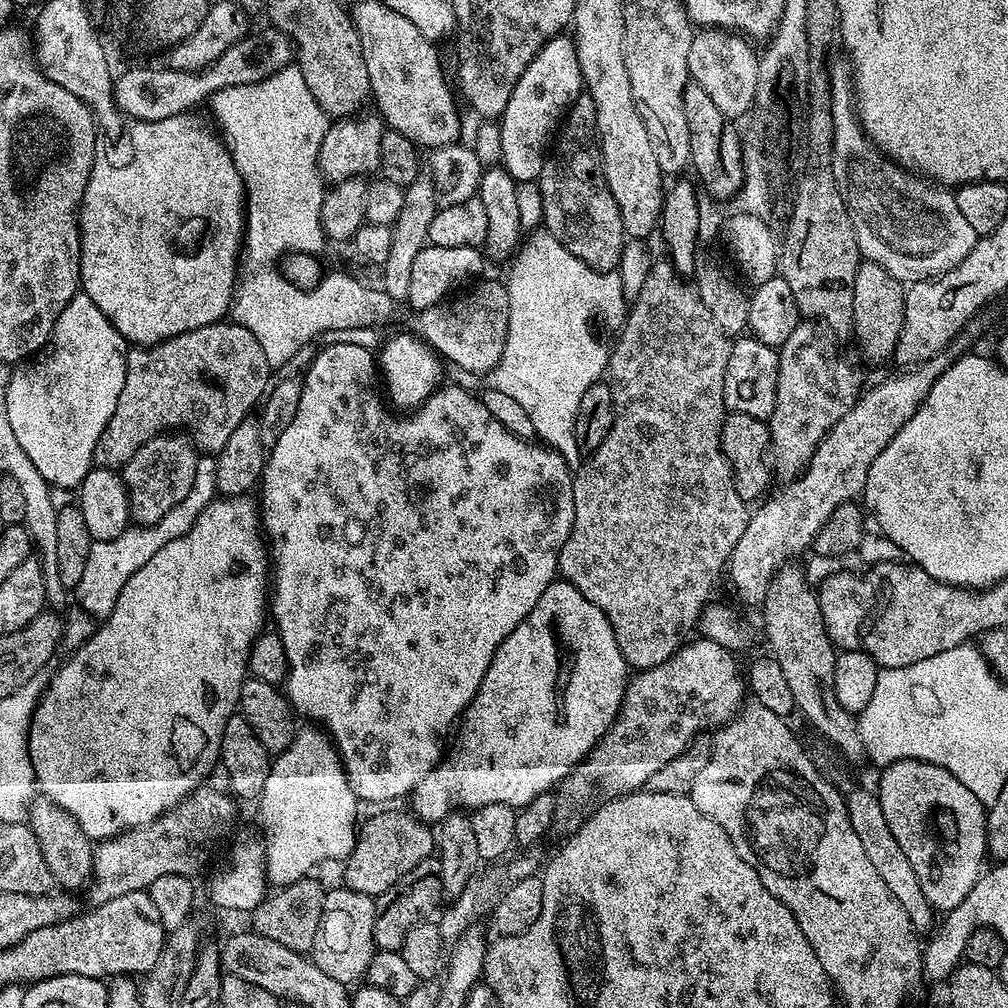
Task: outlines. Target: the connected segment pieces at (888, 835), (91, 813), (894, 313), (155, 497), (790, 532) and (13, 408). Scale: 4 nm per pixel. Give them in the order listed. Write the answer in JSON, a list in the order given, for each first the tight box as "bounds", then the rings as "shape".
[{"bounds":[846,788,934,930],"shape":[[[856,788],[852,793],[847,793],[846,803],[850,826],[854,826],[854,834],[858,834],[858,839],[861,840],[862,847],[866,849],[874,870],[882,874],[882,882],[886,882],[890,894],[894,894],[894,898],[902,902],[913,928],[923,930],[929,927],[928,929],[931,929],[934,909],[926,902],[918,886],[918,874],[914,874],[914,866],[910,866],[910,858],[906,858],[902,846],[898,846],[898,838],[894,838],[890,826],[886,823],[886,814],[882,814],[879,795],[875,791],[867,792],[864,788]]]},{"bounds":[28,495,270,842],"shape":[[[251,495],[230,496],[227,498],[217,498],[210,501],[206,506],[206,510],[202,510],[202,514],[198,514],[198,518],[194,522],[194,526],[190,526],[190,530],[186,534],[182,534],[182,538],[174,538],[174,542],[166,542],[166,546],[162,546],[162,550],[158,550],[158,554],[154,554],[154,558],[150,558],[150,562],[146,562],[146,566],[142,566],[142,570],[137,570],[130,582],[126,582],[126,586],[122,586],[122,594],[118,594],[118,602],[114,606],[114,610],[106,617],[106,619],[95,629],[95,632],[89,640],[77,648],[68,657],[69,660],[57,670],[52,676],[52,681],[46,684],[46,687],[41,691],[40,699],[33,710],[32,721],[29,724],[28,744],[30,762],[33,763],[34,774],[36,775],[36,783],[39,791],[43,793],[48,800],[52,801],[57,807],[64,811],[68,811],[78,823],[81,824],[82,830],[86,832],[93,842],[109,840],[123,832],[130,832],[137,828],[145,828],[150,822],[154,822],[162,814],[172,811],[178,806],[178,802],[185,800],[195,788],[201,787],[205,783],[204,780],[212,772],[212,767],[217,767],[220,758],[220,739],[226,730],[226,722],[237,711],[240,703],[240,691],[244,685],[248,671],[248,655],[252,649],[252,644],[256,637],[261,632],[265,631],[264,616],[270,612],[270,552],[266,547],[265,537],[262,535],[262,525],[260,523],[260,509],[257,501]]]},{"bounds":[854,260,905,364],"shape":[[[864,260],[854,274],[854,337],[860,342],[860,352],[872,364],[893,359],[902,334],[905,285],[890,270],[882,270],[874,262]]]},{"bounds":[120,430,199,527],"shape":[[[180,430],[155,436],[134,452],[120,473],[128,487],[132,520],[137,525],[144,527],[161,521],[163,515],[186,498],[194,484],[199,457],[192,438]]]},{"bounds":[726,354,953,605],"shape":[[[948,354],[931,356],[924,364],[905,367],[897,376],[892,376],[889,380],[874,385],[869,392],[868,389],[861,391],[854,407],[824,435],[803,472],[796,479],[787,481],[781,492],[774,493],[775,491],[773,491],[759,505],[761,508],[757,512],[755,509],[749,515],[746,530],[742,530],[742,538],[738,538],[738,546],[734,546],[732,556],[726,565],[727,579],[728,576],[732,579],[732,584],[742,599],[759,605],[766,598],[768,587],[777,570],[783,564],[796,558],[799,552],[804,552],[807,548],[809,551],[813,547],[818,530],[822,530],[822,526],[828,521],[830,514],[834,514],[834,510],[838,506],[855,501],[863,493],[866,474],[870,470],[874,458],[878,458],[878,454],[882,454],[882,450],[890,442],[890,438],[894,438],[894,434],[898,434],[898,430],[914,415],[920,403],[926,398],[926,394],[930,392],[930,386],[934,386],[936,379],[951,366],[952,362],[953,357]]]},{"bounds":[6,290,129,489],"shape":[[[82,290],[66,302],[66,310],[58,314],[58,322],[52,331],[52,337],[35,356],[15,365],[11,369],[6,386],[6,415],[18,438],[18,446],[26,450],[26,458],[34,462],[34,470],[46,478],[53,489],[79,489],[80,483],[94,466],[94,446],[118,406],[118,394],[122,394],[122,382],[126,382],[126,358],[129,345],[114,330],[110,318],[94,306],[94,302]]]}]

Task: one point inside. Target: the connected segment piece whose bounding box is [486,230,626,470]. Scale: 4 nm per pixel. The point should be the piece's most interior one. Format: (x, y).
(551, 357)

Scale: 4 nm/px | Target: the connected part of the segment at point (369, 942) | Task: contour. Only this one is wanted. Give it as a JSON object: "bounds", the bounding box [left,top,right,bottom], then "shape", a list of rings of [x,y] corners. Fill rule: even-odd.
{"bounds":[314,886,378,986],"shape":[[[343,886],[329,887],[324,894],[320,929],[316,935],[314,959],[329,978],[349,986],[365,979],[372,955],[378,950],[374,942],[376,900]]]}

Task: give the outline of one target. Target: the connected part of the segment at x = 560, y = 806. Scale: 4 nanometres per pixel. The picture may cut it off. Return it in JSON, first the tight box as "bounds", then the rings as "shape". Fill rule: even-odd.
{"bounds":[555,638,746,828],"shape":[[[703,638],[689,639],[681,643],[680,649],[668,660],[654,666],[637,671],[626,686],[624,701],[616,720],[608,731],[612,734],[612,760],[604,764],[604,768],[592,768],[592,760],[585,757],[576,765],[565,780],[560,781],[556,797],[555,823],[564,828],[573,827],[572,819],[580,810],[587,806],[596,788],[601,788],[605,797],[624,796],[628,792],[635,792],[647,785],[648,779],[662,766],[674,762],[688,748],[688,745],[705,730],[715,730],[722,724],[727,724],[734,713],[745,703],[746,680],[742,675],[742,668],[736,665],[737,657],[727,652],[718,642]]]}

